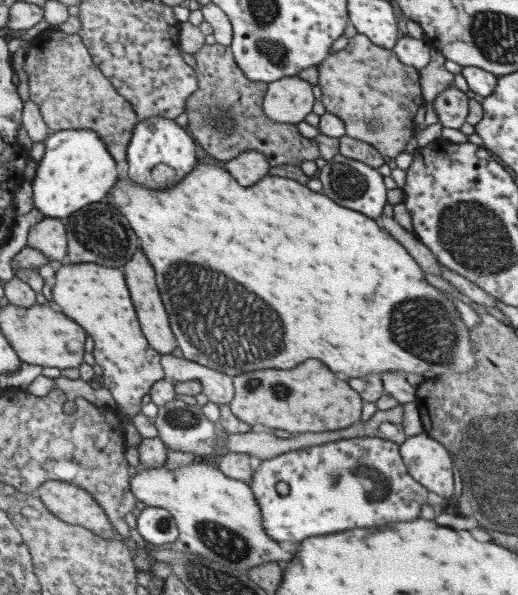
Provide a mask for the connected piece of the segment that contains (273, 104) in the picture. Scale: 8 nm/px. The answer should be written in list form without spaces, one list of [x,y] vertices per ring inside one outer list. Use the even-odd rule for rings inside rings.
[[[281,77],[267,86],[262,109],[272,121],[296,125],[311,112],[314,100],[311,85],[299,77]]]

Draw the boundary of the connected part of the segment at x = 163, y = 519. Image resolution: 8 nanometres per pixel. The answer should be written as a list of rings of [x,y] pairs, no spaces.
[[[145,507],[136,513],[137,532],[149,544],[173,544],[178,535],[178,528],[171,514],[163,508]]]

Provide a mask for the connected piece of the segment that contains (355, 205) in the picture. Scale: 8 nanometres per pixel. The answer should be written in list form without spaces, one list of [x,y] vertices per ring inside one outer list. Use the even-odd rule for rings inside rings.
[[[337,153],[333,158],[326,160],[325,165],[317,170],[314,175],[322,184],[321,194],[355,212],[360,212],[370,219],[375,220],[385,206],[385,187],[382,176],[376,169],[362,162],[341,156]]]

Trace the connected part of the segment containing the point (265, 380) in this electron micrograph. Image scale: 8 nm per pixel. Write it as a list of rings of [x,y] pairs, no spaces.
[[[305,360],[291,370],[259,370],[232,377],[234,394],[228,403],[231,414],[241,422],[261,424],[287,432],[323,432],[347,428],[360,421],[363,401],[345,382],[337,380],[319,360]]]

